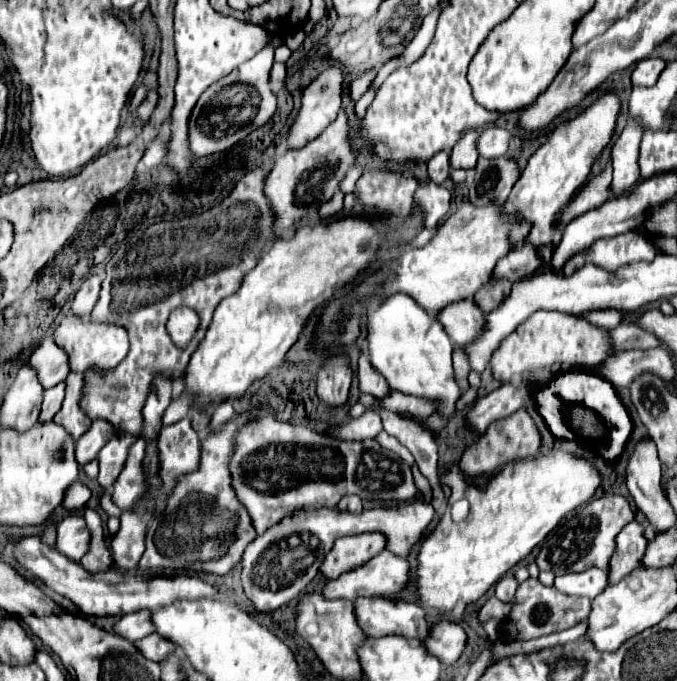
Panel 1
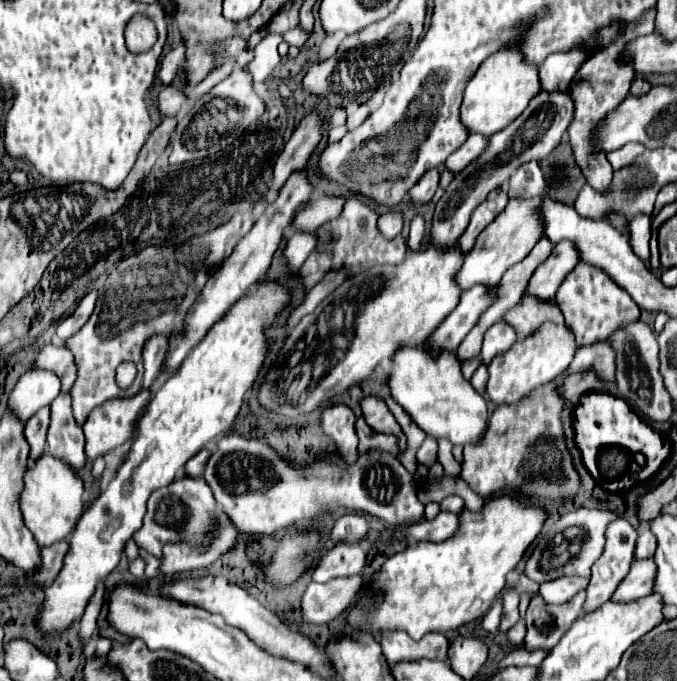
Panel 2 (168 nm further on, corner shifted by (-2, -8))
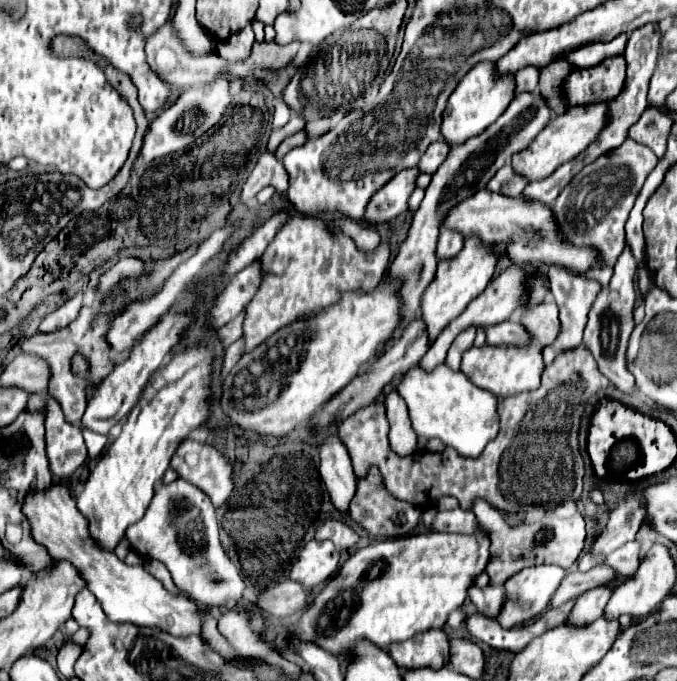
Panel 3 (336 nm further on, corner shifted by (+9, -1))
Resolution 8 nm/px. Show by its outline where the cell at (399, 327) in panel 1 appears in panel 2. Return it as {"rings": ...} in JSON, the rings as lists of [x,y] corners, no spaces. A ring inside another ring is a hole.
{"rings":[[[425,345],[403,347],[393,355],[393,369],[389,373],[391,395],[413,421],[435,439],[449,439],[453,445],[467,445],[479,441],[487,427],[487,405],[485,399],[473,389],[463,377],[461,365],[453,351],[441,351],[439,355],[429,353]]]}

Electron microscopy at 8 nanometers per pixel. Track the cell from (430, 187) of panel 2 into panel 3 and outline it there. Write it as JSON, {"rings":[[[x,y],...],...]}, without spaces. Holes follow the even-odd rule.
{"rings":[[[408,168],[396,174],[388,184],[384,184],[368,202],[366,212],[362,216],[368,224],[382,224],[388,220],[394,220],[402,212],[408,210],[408,198],[412,190],[416,188],[418,170]]]}

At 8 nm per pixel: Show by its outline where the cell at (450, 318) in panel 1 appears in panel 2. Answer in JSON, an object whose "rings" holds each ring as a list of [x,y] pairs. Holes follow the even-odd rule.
{"rings":[[[497,321],[495,325],[491,325],[483,337],[483,345],[481,345],[481,353],[479,353],[481,363],[489,365],[491,359],[495,357],[495,353],[509,349],[515,343],[515,339],[517,339],[515,331],[505,321]]]}

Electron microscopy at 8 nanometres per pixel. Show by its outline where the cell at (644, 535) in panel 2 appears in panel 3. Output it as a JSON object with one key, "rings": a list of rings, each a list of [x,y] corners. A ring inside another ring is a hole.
{"rings":[[[628,542],[628,546],[620,546],[620,550],[614,550],[606,564],[616,568],[622,576],[632,576],[638,570],[638,542]]]}

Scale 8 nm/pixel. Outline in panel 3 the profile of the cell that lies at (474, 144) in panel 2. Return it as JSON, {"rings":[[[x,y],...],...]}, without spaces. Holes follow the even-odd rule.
{"rings":[[[444,140],[432,142],[432,144],[428,146],[428,150],[422,154],[422,158],[420,158],[420,162],[418,162],[418,170],[420,170],[422,174],[434,174],[434,172],[440,168],[440,164],[444,162],[448,150],[450,150],[450,146],[448,146]]]}

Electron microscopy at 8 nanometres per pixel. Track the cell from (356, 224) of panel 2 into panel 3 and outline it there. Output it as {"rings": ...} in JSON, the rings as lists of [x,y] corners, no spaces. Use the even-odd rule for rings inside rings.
{"rings":[[[288,212],[288,220],[258,258],[262,282],[244,310],[244,352],[252,352],[292,322],[320,314],[324,308],[336,304],[348,290],[374,290],[384,280],[388,258],[390,248],[386,244],[380,244],[374,252],[362,252],[348,236],[328,234],[322,218]]]}

